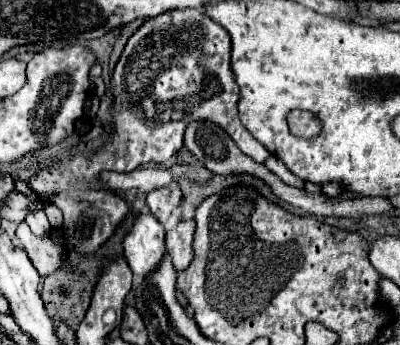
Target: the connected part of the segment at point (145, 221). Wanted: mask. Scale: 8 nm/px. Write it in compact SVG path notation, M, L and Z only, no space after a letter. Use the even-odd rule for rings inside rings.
M140 212L124 236L124 258L132 271L132 289L144 282L144 278L158 266L160 258L166 252L164 246L164 228L162 224L150 214ZM134 280L134 287L133 287Z

